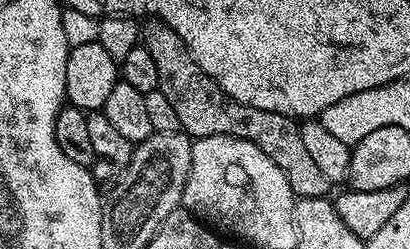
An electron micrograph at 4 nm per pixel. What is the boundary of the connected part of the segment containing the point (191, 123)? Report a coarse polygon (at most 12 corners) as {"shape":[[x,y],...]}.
{"shape":[[167,23],[144,45],[191,140],[252,141],[298,199],[332,185],[289,115],[228,97]]}

